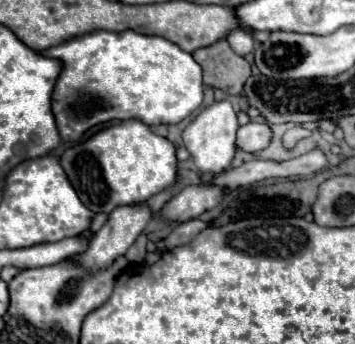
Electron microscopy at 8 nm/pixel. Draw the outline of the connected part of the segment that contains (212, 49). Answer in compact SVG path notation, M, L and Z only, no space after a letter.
M227 39L197 49L193 57L195 61L199 61L199 65L203 65L205 83L225 93L239 95L243 91L245 81L251 77L251 65L243 57L233 53Z

